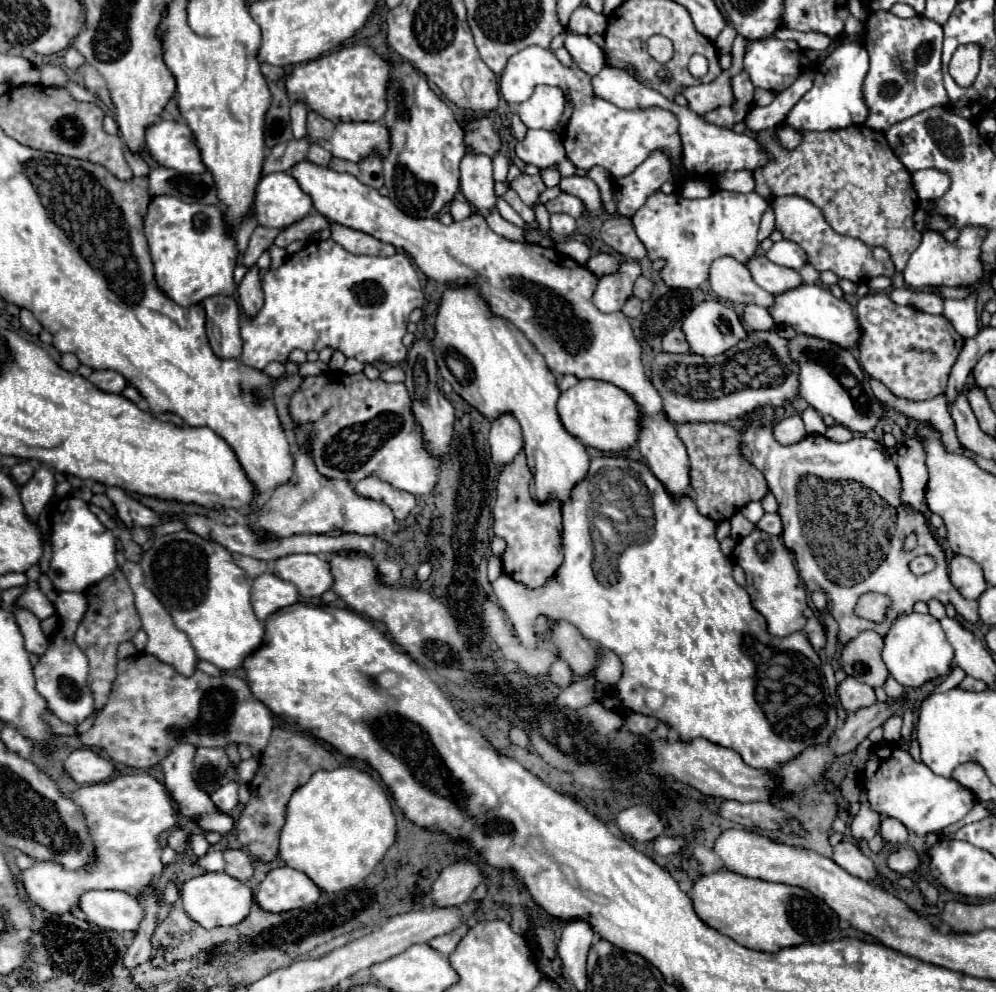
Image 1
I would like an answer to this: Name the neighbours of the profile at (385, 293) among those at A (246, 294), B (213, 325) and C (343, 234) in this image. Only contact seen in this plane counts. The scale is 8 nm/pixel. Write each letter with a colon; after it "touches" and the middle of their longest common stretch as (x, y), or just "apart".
A: touches (263, 299)
B: touches (240, 337)
C: touches (360, 254)

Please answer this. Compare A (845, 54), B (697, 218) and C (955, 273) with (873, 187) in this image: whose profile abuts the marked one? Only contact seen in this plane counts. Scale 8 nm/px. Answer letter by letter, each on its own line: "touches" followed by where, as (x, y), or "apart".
A: touches (833, 129)
B: touches (762, 195)
C: touches (913, 251)

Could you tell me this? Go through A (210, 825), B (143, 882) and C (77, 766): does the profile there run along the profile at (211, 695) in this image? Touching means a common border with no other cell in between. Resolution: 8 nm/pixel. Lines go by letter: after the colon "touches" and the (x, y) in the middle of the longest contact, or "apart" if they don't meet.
A: apart
B: touches (140, 771)
C: touches (101, 753)

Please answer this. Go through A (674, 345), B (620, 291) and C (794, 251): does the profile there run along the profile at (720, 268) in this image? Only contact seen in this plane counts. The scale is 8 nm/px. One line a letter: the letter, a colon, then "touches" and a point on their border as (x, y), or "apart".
A: apart
B: apart
C: apart

